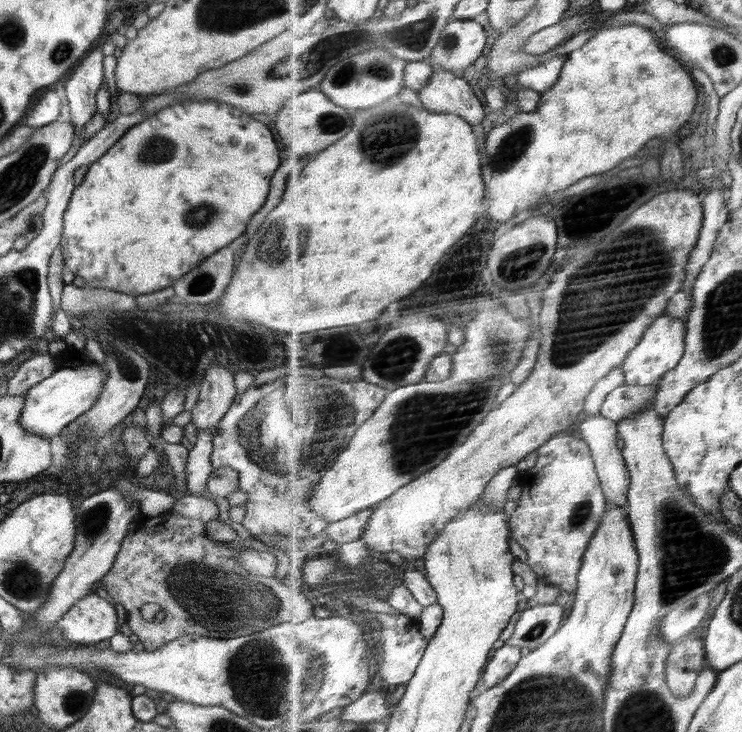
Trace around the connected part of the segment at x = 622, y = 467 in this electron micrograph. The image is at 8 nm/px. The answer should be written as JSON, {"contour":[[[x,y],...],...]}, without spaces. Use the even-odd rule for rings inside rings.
{"contour":[[[601,414],[592,415],[589,418],[584,417],[578,433],[591,446],[602,486],[604,486],[603,489],[609,498],[609,504],[618,504],[618,506],[624,506],[628,509],[631,475],[623,450],[618,446],[619,422],[605,418]]]}

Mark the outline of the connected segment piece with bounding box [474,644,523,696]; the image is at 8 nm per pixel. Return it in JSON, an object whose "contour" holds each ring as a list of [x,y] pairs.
{"contour":[[[507,644],[498,649],[486,666],[478,688],[474,689],[475,696],[505,682],[518,668],[522,657],[522,647]]]}

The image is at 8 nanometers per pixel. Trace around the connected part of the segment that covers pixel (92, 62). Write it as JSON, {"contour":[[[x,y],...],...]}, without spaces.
{"contour":[[[102,48],[92,50],[84,60],[70,72],[64,79],[68,106],[70,107],[70,119],[74,126],[75,137],[72,147],[62,157],[61,164],[72,160],[78,149],[85,143],[80,132],[84,130],[84,124],[89,121],[96,110],[96,92],[105,79],[103,77]]]}

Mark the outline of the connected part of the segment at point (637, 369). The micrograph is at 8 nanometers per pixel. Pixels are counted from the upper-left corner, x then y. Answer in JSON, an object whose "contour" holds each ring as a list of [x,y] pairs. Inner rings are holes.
{"contour":[[[666,314],[662,315],[646,331],[642,342],[632,352],[630,357],[624,361],[622,366],[625,371],[625,382],[648,386],[660,383],[671,370],[674,370],[685,357],[688,335],[688,326],[683,318],[672,318]]]}

